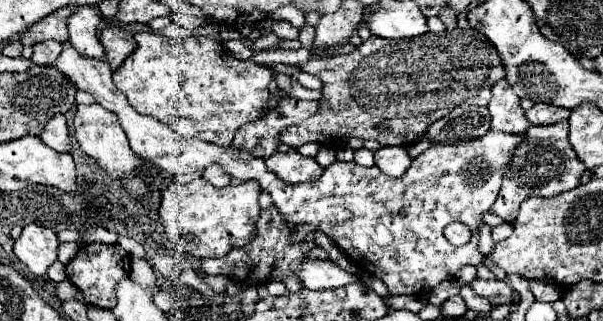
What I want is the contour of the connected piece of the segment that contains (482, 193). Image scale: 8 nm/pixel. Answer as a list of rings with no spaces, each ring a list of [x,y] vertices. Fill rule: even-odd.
[[[69,39],[63,41],[61,45],[63,45],[63,51],[61,51],[55,67],[59,71],[63,71],[73,83],[77,83],[79,89],[95,95],[95,101],[99,105],[117,113],[119,123],[125,129],[127,139],[131,143],[131,149],[137,155],[141,155],[143,159],[149,159],[151,163],[155,163],[157,167],[161,167],[163,171],[173,173],[173,175],[197,173],[197,171],[203,171],[211,163],[219,163],[225,169],[225,173],[229,173],[231,177],[237,177],[241,181],[251,181],[251,179],[257,181],[261,185],[261,189],[273,197],[273,203],[279,207],[281,215],[285,217],[285,221],[289,221],[289,225],[309,223],[309,225],[325,231],[327,237],[353,261],[367,259],[367,271],[373,277],[381,279],[387,285],[391,295],[429,297],[431,289],[437,287],[441,281],[453,281],[461,267],[477,265],[483,261],[483,255],[477,251],[477,237],[479,237],[479,227],[483,225],[483,213],[491,213],[491,205],[497,199],[497,193],[501,189],[503,169],[509,167],[515,147],[525,137],[523,133],[487,131],[479,139],[465,141],[461,145],[431,145],[425,153],[421,153],[417,159],[413,159],[407,173],[397,179],[387,177],[377,167],[361,167],[355,161],[335,161],[323,169],[323,173],[317,181],[303,183],[303,185],[285,185],[285,181],[281,181],[275,173],[267,171],[261,157],[253,157],[245,151],[235,151],[231,147],[217,147],[213,143],[205,143],[199,139],[187,141],[181,135],[173,133],[173,129],[169,129],[167,125],[161,125],[157,119],[139,115],[127,103],[125,95],[115,87],[115,83],[111,79],[113,71],[107,61],[95,61],[93,57],[81,57],[73,49]],[[453,221],[461,221],[461,223],[469,225],[473,231],[473,239],[463,247],[451,245],[443,235],[445,225],[449,225]]]

